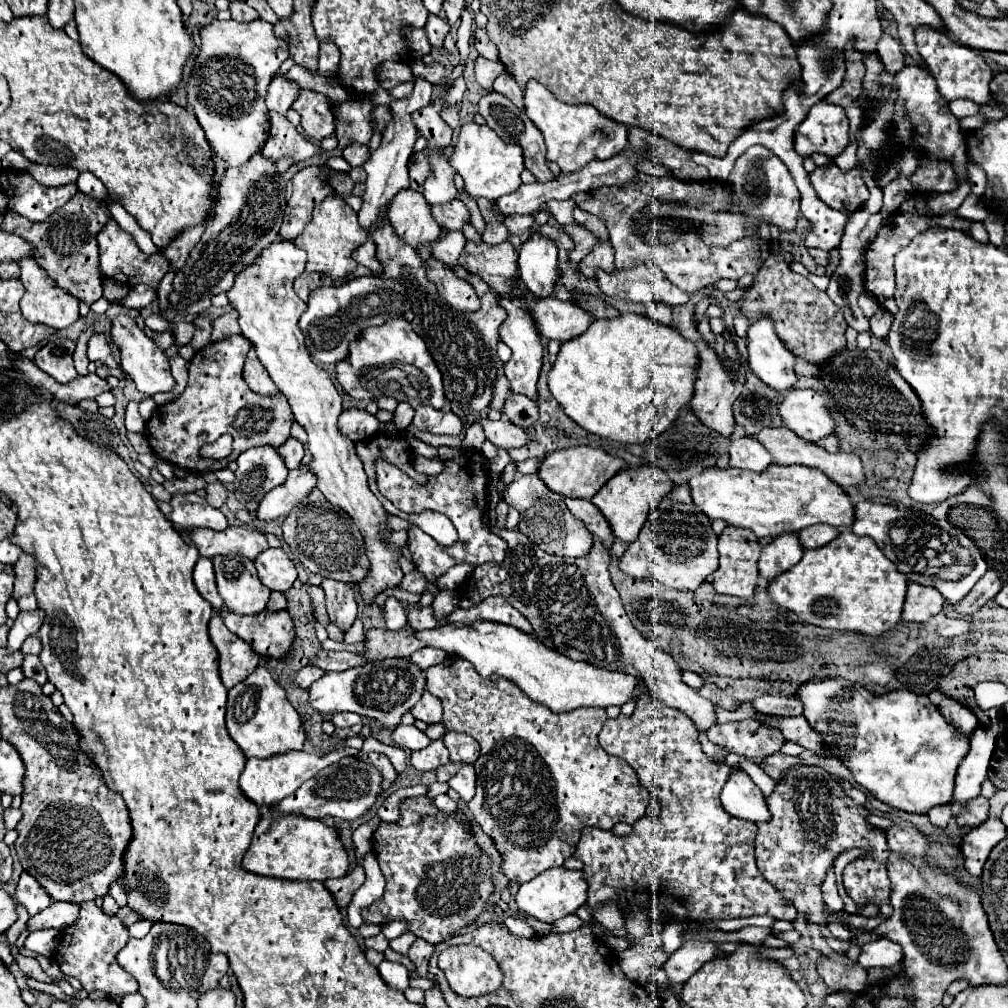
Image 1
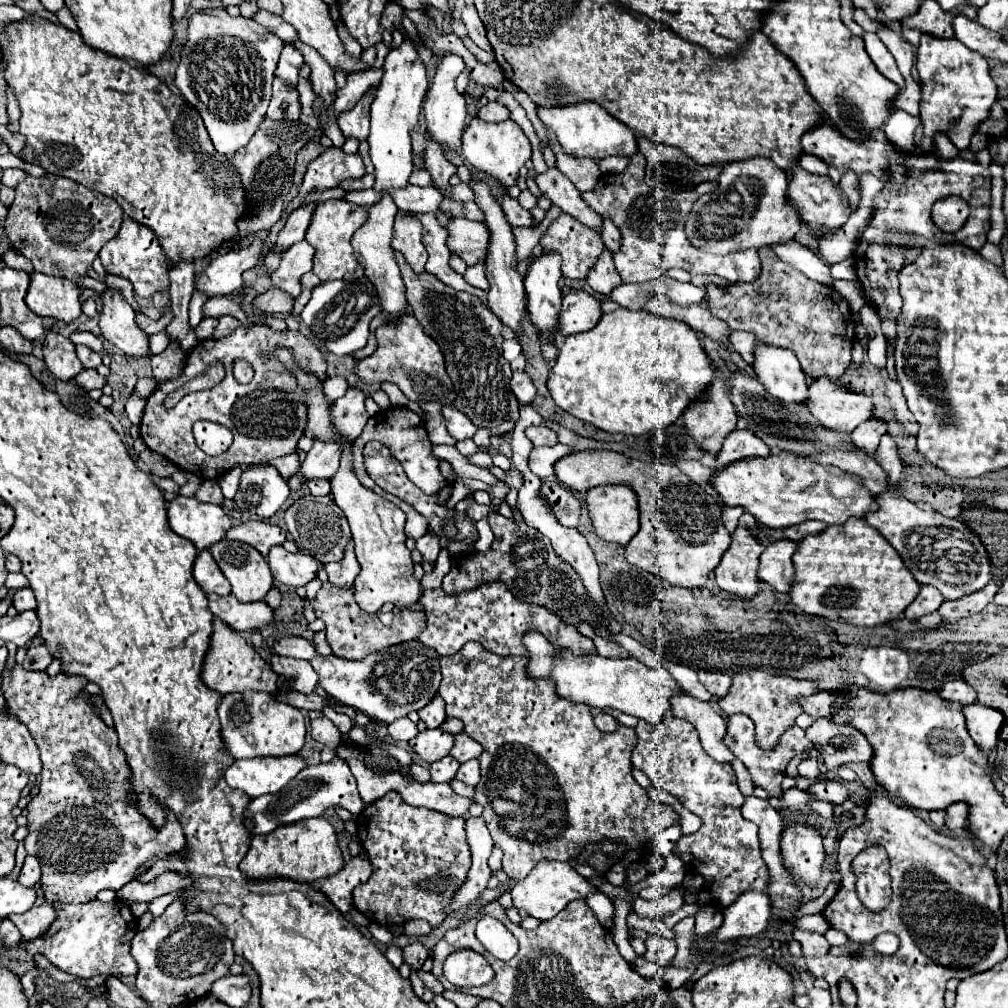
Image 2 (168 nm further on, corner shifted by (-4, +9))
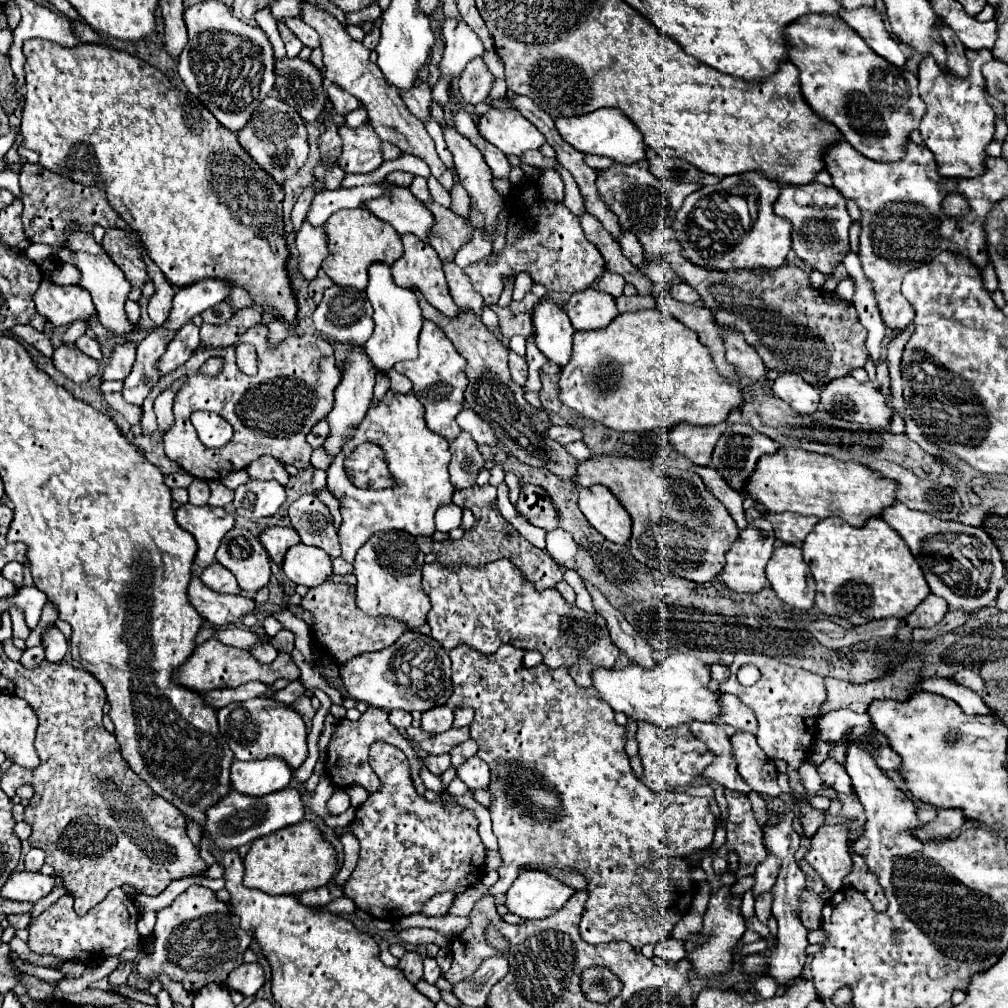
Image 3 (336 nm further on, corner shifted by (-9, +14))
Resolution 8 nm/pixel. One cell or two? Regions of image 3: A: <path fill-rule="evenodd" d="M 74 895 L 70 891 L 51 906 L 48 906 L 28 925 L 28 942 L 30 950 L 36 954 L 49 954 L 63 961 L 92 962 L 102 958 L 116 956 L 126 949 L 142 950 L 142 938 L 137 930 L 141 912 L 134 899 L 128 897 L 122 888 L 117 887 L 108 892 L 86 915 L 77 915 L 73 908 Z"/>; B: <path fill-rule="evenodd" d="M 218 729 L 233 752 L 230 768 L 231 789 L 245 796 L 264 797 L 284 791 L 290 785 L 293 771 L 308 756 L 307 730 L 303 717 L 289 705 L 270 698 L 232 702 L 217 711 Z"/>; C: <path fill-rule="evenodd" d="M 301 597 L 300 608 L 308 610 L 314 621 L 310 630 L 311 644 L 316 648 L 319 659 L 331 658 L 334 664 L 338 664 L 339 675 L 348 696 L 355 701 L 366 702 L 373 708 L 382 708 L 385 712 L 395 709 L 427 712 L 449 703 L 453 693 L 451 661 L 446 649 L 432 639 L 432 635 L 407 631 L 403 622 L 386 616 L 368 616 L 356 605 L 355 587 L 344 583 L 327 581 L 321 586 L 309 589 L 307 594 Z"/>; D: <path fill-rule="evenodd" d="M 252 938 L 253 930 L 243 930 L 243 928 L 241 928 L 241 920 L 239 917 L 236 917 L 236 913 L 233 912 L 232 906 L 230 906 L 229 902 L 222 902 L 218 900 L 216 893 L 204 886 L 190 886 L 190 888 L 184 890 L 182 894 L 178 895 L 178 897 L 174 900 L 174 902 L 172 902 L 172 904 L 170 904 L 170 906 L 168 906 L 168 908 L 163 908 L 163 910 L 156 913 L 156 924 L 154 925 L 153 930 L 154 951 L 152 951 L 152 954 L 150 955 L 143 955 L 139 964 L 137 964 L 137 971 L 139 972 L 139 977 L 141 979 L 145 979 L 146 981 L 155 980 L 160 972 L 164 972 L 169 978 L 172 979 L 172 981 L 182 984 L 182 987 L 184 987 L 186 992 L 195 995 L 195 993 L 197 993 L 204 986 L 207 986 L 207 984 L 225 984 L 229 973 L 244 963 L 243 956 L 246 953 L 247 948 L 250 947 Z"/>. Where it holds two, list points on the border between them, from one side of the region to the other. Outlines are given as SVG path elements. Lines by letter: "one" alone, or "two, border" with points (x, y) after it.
A: one
B: two, border (235, 760), (247, 761), (274, 756), (280, 758), (293, 770)
C: two, border (407, 631), (404, 631), (386, 647), (377, 651), (367, 651), (356, 655), (339, 667)
D: one

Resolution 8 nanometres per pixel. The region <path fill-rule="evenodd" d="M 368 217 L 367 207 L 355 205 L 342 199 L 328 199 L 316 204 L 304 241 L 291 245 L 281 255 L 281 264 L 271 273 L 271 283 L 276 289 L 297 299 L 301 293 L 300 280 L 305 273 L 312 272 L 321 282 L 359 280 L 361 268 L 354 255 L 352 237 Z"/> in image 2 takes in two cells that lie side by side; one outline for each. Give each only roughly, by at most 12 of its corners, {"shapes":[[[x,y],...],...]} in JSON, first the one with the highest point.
{"shapes":[[[316,204],[304,237],[321,282],[359,280],[352,237],[367,207]],[[291,245],[269,277],[273,287],[297,299],[301,277],[312,272],[315,248]]]}

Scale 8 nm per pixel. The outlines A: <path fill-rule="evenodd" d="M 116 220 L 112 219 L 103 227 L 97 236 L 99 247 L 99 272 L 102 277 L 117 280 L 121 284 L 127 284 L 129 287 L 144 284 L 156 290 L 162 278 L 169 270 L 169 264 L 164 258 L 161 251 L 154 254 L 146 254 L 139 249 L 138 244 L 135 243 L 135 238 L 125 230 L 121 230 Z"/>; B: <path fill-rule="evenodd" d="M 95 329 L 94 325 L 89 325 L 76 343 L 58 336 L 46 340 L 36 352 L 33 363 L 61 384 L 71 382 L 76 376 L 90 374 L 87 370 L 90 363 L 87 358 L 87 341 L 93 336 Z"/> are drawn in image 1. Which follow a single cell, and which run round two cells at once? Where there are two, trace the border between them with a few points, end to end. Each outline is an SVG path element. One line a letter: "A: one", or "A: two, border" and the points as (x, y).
A: one
B: two, border (76, 343), (72, 360), (78, 375)

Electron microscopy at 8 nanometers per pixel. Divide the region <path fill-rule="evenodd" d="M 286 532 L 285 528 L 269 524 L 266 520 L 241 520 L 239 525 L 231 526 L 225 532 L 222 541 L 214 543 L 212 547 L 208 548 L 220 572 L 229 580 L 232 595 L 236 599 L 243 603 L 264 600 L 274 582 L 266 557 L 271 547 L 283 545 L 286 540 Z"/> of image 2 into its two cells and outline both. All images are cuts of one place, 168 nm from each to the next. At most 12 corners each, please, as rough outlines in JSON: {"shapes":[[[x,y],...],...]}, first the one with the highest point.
{"shapes":[[[241,520],[224,538],[252,545],[267,557],[282,546],[285,528]],[[223,538],[208,548],[232,595],[264,600],[274,577],[252,545]]]}

